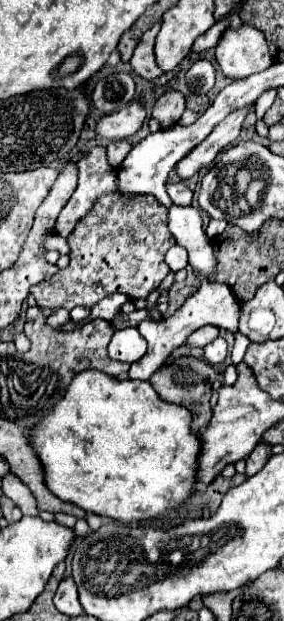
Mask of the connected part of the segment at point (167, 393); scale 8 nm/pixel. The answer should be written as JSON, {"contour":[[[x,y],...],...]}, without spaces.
{"contour":[[[180,357],[180,359],[174,359],[172,363],[164,365],[162,369],[158,369],[152,377],[150,377],[150,383],[152,387],[158,391],[158,395],[164,399],[164,401],[170,401],[170,403],[178,403],[178,405],[184,405],[190,413],[194,413],[194,421],[192,421],[192,429],[194,431],[202,431],[202,427],[208,425],[210,417],[212,417],[212,409],[210,409],[210,395],[212,395],[212,383],[216,381],[216,369],[202,361],[202,359],[196,359],[196,357]]]}

